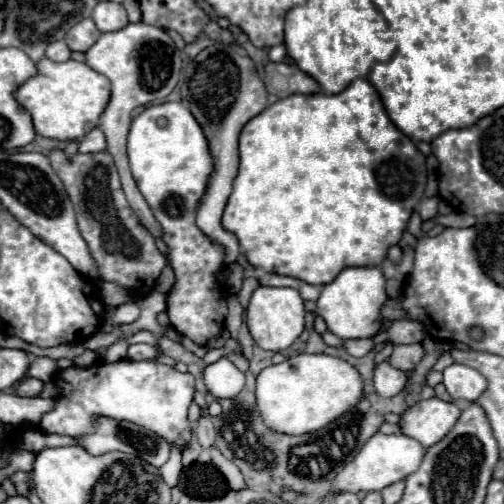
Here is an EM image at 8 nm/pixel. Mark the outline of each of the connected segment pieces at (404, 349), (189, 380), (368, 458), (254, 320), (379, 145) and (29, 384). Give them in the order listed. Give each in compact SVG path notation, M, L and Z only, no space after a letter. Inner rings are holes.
M409 344L409 346L393 346L393 352L389 356L389 364L403 370L411 372L421 360L421 344Z
M99 360L87 368L65 368L57 374L55 384L59 388L55 408L53 412L47 412L39 424L39 430L45 434L67 434L75 438L91 432L93 416L109 416L153 430L157 436L167 440L171 448L177 446L187 450L191 440L187 410L195 394L195 378L189 372L181 374L171 366L151 360L119 360L113 364Z
M377 432L375 436L371 436L371 440L367 440L367 444L363 446L363 450L347 464L343 464L341 472L337 474L337 478L331 482L331 492L381 492L383 488L387 488L389 484L395 484L399 480L405 480L411 472L415 472L415 468L419 468L421 460L423 460L423 446L403 434L381 434Z
M259 286L249 300L249 308L245 310L245 322L257 346L271 352L281 352L289 348L305 328L305 308L303 298L293 288L275 288L275 286Z
M353 80L343 92L333 94L333 96L321 94L321 92L309 94L309 96L291 94L283 100L277 100L269 108L265 108L263 112L253 116L243 126L241 136L239 136L239 172L233 180L233 192L223 210L221 226L237 236L247 262L251 262L255 268L263 268L265 272L275 272L275 274L283 274L283 276L293 276L293 278L299 278L299 280L303 280L307 284L315 284L315 286L329 284L331 280L335 280L335 276L343 268L377 266L385 260L387 248L401 240L401 234L409 222L409 216L423 196L425 176L427 176L425 174L425 156L415 148L415 144L407 136L403 136L403 132L399 132L395 128L395 124L391 124L381 100L379 100L379 94L367 80Z
M27 378L25 382L19 382L17 396L39 396L43 392L45 382L39 378Z

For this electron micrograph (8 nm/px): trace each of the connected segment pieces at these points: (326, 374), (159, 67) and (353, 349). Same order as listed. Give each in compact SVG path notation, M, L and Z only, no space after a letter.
M299 354L281 364L267 366L259 372L255 382L257 410L267 428L281 434L311 434L339 418L351 404L363 396L363 382L359 372L345 360L327 354Z
M137 22L137 24L129 24L127 28L121 28L117 32L101 34L99 40L85 52L85 64L91 66L95 72L107 76L111 82L111 98L109 98L107 108L99 116L99 128L103 130L103 134L107 138L107 150L111 152L115 166L119 170L119 178L123 184L123 192L129 200L129 206L133 208L133 212L137 214L141 224L155 238L161 238L163 228L155 220L149 204L143 200L143 196L137 190L137 184L131 176L131 170L127 164L125 142L127 142L127 132L129 132L129 124L131 124L131 110L169 96L171 90L177 86L179 72L181 72L181 52L177 50L175 42L169 38L169 34L163 28Z
M359 338L359 340L345 340L345 350L351 356L365 356L375 348L373 338Z

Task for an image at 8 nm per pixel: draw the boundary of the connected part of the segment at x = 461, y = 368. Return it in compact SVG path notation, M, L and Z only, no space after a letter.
M451 364L443 370L443 384L453 400L475 402L487 388L487 380L481 372L465 364Z

